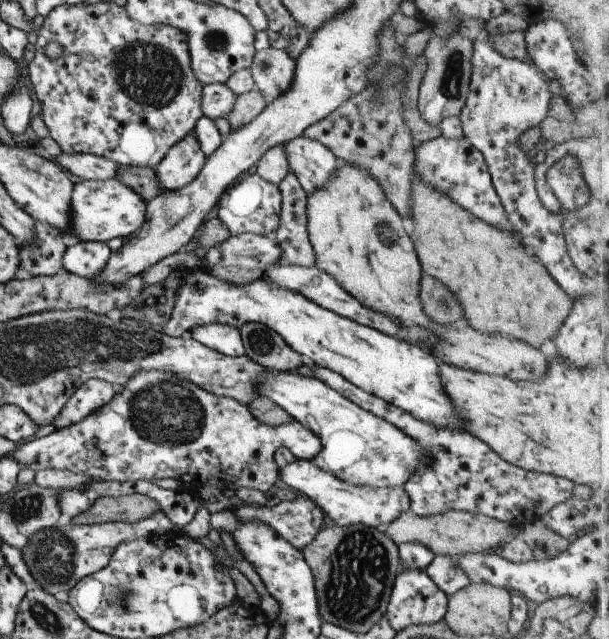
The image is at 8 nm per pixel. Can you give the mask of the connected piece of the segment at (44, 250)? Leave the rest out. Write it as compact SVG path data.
M44 223L36 227L34 244L18 243L20 248L20 270L39 275L54 275L62 270L62 258L67 250L63 242L63 234L50 224Z

